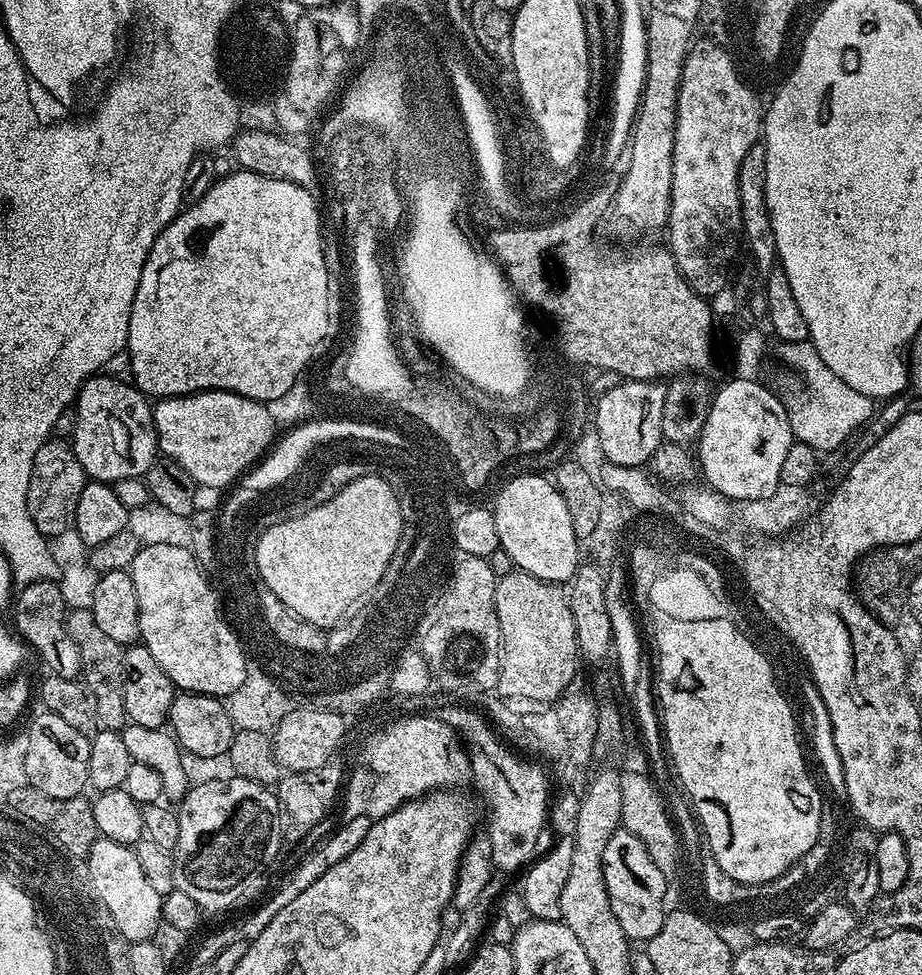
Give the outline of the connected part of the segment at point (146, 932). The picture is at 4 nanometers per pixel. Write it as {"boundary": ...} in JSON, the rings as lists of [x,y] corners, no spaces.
{"boundary":[[[98,838],[87,854],[86,863],[94,891],[110,910],[116,931],[128,942],[152,940],[155,932],[162,928],[160,914],[162,897],[150,886],[136,857],[135,847]]]}

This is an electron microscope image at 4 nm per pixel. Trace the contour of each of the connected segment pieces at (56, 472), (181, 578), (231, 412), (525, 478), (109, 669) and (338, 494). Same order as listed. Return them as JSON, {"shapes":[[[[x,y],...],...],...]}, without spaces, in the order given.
{"shapes":[[[[49,438],[42,446],[38,446],[38,454],[34,454],[30,470],[28,513],[46,538],[58,536],[75,525],[78,498],[85,483],[82,462],[78,462],[71,443],[60,438]]],[[[145,544],[134,558],[130,571],[134,590],[138,594],[140,640],[148,647],[150,654],[154,654],[158,666],[166,670],[177,689],[225,698],[242,686],[247,676],[244,665],[248,661],[241,662],[239,647],[230,640],[228,628],[225,629],[224,624],[220,624],[216,608],[213,608],[213,598],[208,595],[206,584],[209,577],[190,553],[188,548],[182,546]]],[[[223,390],[157,399],[152,409],[152,417],[159,451],[167,459],[178,462],[178,466],[182,466],[182,470],[186,470],[186,474],[190,474],[190,478],[195,480],[197,485],[227,489],[235,485],[272,448],[277,439],[276,420],[268,408],[271,407],[267,403]]],[[[516,474],[494,503],[500,546],[521,572],[553,582],[571,581],[582,557],[576,553],[578,541],[566,502],[551,479],[532,475]]],[[[91,607],[71,609],[67,613],[68,633],[78,646],[82,679],[88,685],[94,702],[98,702],[98,718],[105,728],[123,729],[129,723],[124,697],[124,650],[125,645],[114,642],[98,627]]],[[[365,474],[331,494],[325,504],[317,503],[306,514],[270,526],[256,547],[256,565],[266,586],[294,614],[325,630],[339,625],[348,616],[348,607],[362,600],[403,528],[395,490],[383,475]]]]}

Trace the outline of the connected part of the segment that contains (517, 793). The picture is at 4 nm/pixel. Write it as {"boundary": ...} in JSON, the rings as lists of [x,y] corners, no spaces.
{"boundary":[[[461,703],[444,704],[440,709],[435,709],[434,714],[456,731],[468,754],[471,779],[476,779],[481,794],[488,799],[488,808],[492,813],[488,816],[486,835],[492,851],[493,869],[497,873],[519,873],[525,866],[533,863],[537,855],[536,843],[539,842],[540,835],[544,832],[544,823],[548,820],[549,773],[543,763],[535,764],[535,759],[525,758],[516,748],[505,743],[483,711]]]}

